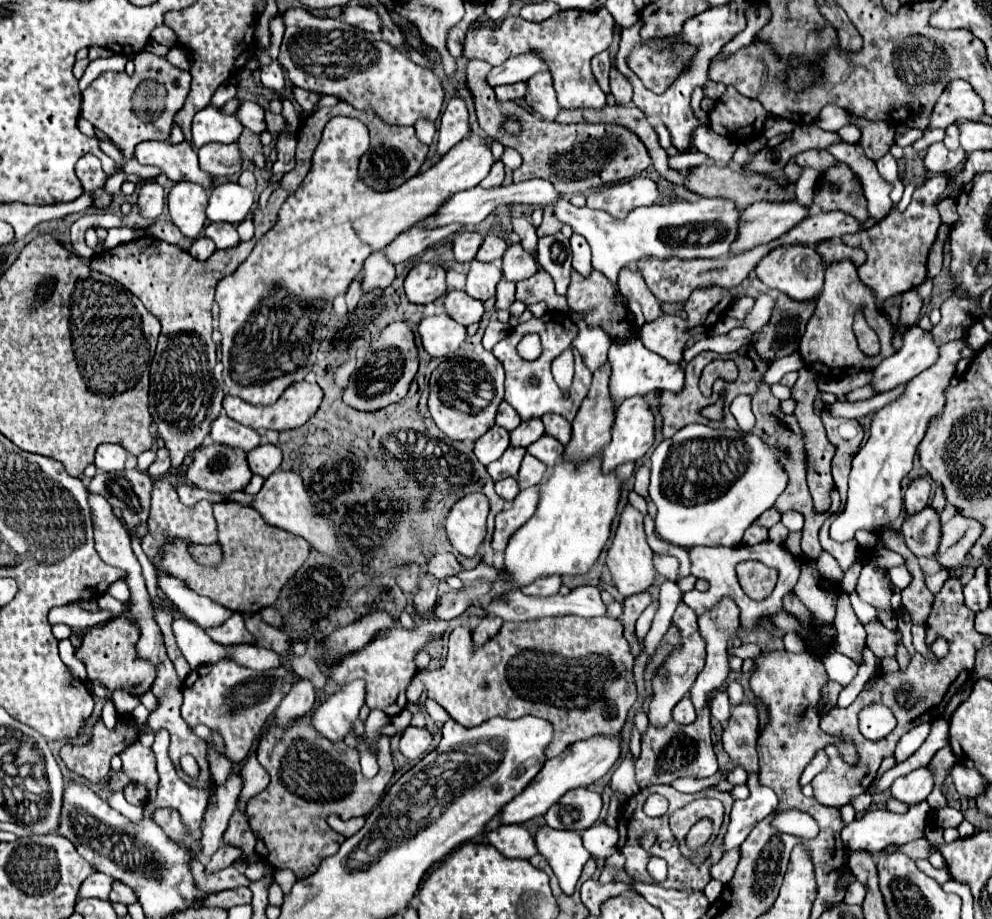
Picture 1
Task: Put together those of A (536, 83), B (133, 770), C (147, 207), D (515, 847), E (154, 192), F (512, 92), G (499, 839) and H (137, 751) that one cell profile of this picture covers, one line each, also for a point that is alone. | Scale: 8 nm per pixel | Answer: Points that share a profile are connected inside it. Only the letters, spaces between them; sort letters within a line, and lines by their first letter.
A
B H
C E
D G
F

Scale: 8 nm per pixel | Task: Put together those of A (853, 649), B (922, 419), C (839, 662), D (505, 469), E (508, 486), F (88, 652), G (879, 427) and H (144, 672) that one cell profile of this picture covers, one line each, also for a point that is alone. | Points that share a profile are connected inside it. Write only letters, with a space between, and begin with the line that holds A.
A
B G
C
D
E
F H

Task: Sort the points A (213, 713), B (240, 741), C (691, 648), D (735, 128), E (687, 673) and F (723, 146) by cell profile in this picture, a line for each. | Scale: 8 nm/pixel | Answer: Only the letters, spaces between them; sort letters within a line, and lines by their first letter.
A B
C E
D
F

